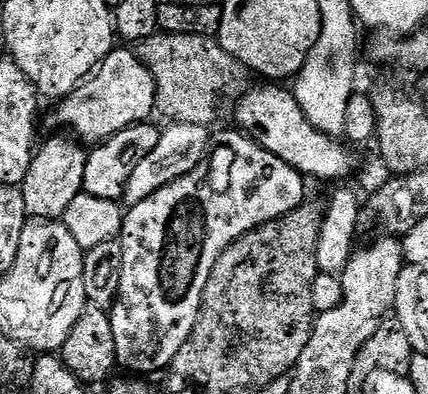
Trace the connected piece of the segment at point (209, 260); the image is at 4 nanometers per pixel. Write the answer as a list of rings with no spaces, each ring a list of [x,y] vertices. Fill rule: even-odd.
[[[232,129],[233,131],[229,131],[225,136],[221,139],[221,144],[214,146],[212,150],[210,150],[209,154],[206,155],[205,160],[202,161],[195,169],[191,169],[191,173],[187,173],[183,177],[179,177],[175,180],[171,185],[167,185],[163,189],[159,189],[154,193],[151,197],[147,197],[143,201],[139,201],[138,203],[132,204],[124,212],[123,222],[121,224],[121,234],[119,236],[121,240],[121,244],[123,245],[123,277],[119,281],[119,293],[117,294],[117,302],[113,304],[111,308],[111,314],[109,316],[109,320],[111,321],[111,329],[115,333],[115,349],[117,350],[117,367],[123,369],[126,367],[126,372],[129,373],[139,373],[135,371],[158,371],[158,373],[164,372],[167,367],[169,367],[173,358],[177,353],[179,353],[179,349],[183,348],[185,342],[187,342],[188,338],[191,337],[192,331],[196,327],[197,318],[200,316],[201,311],[201,302],[203,301],[203,293],[205,288],[207,288],[208,278],[211,277],[211,271],[215,268],[215,263],[219,260],[220,255],[223,253],[225,249],[232,245],[237,239],[243,237],[244,234],[248,233],[248,231],[254,230],[256,227],[263,226],[265,223],[272,221],[273,219],[283,218],[285,215],[291,213],[296,207],[300,206],[307,199],[307,194],[305,194],[305,183],[306,180],[298,173],[291,165],[287,165],[284,161],[282,161],[279,157],[275,157],[275,153],[271,153],[267,149],[263,149],[257,143],[257,140],[250,139],[248,135],[242,133],[240,130]]]

